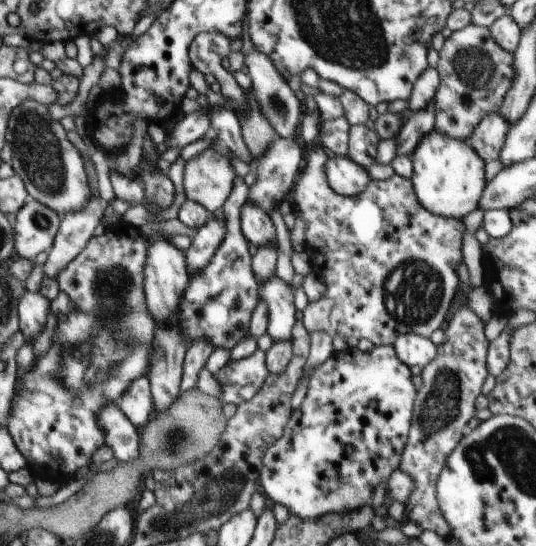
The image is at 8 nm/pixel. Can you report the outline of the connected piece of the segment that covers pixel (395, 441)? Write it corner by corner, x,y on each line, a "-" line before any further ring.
379,346
373,350
361,352
357,347
348,348
347,351
339,354
335,353
325,363
322,363
312,372
309,380
309,387
305,400
299,410
293,412
289,422
285,425
283,436
273,443
270,449
267,449
262,458
261,474
259,475
259,487
267,498
273,502
281,503
286,506
291,514
297,515
301,519
320,519
330,516
333,513
345,513
365,507
365,504
372,503
375,487
382,481
387,482
390,475
399,467
401,456
405,451
406,443
410,430
414,412
414,401
416,400
417,391
412,382
412,373
410,369
399,360
396,356
394,346

